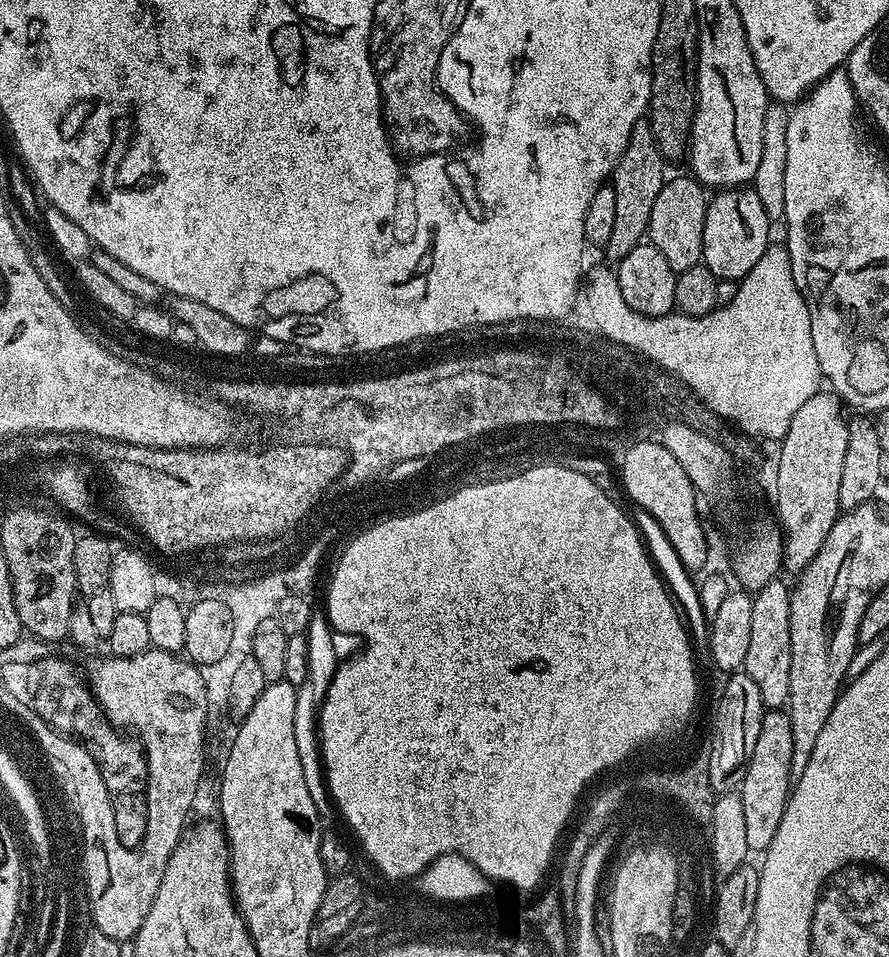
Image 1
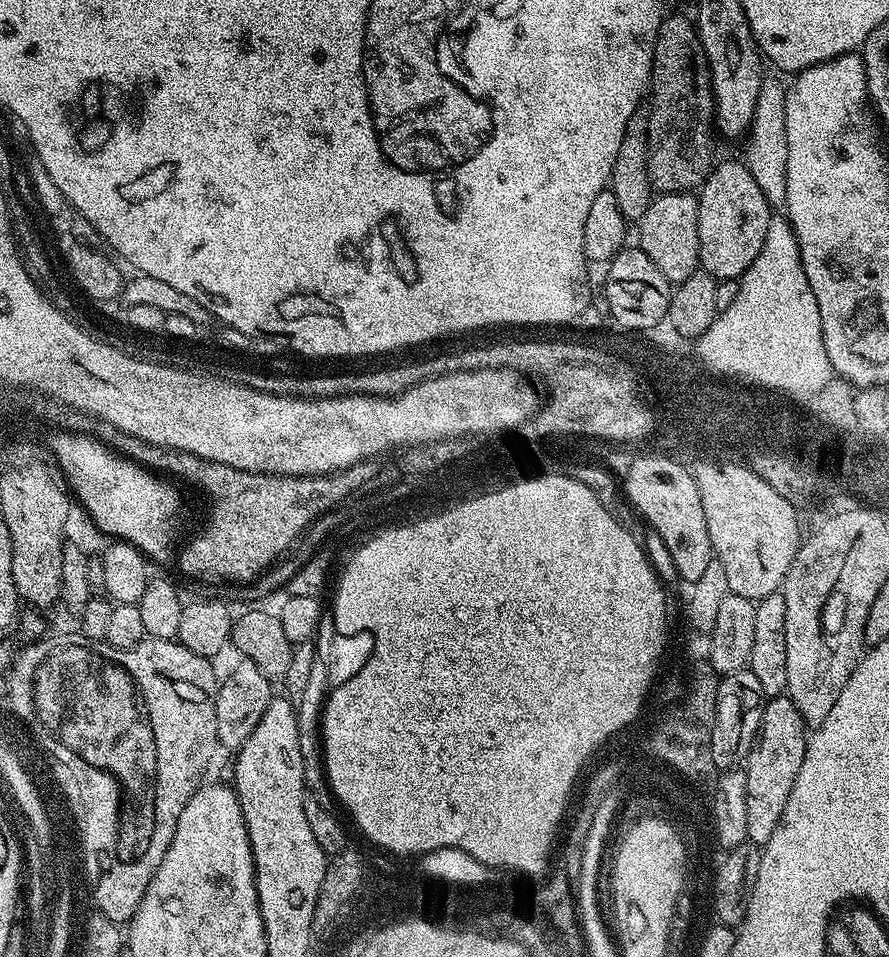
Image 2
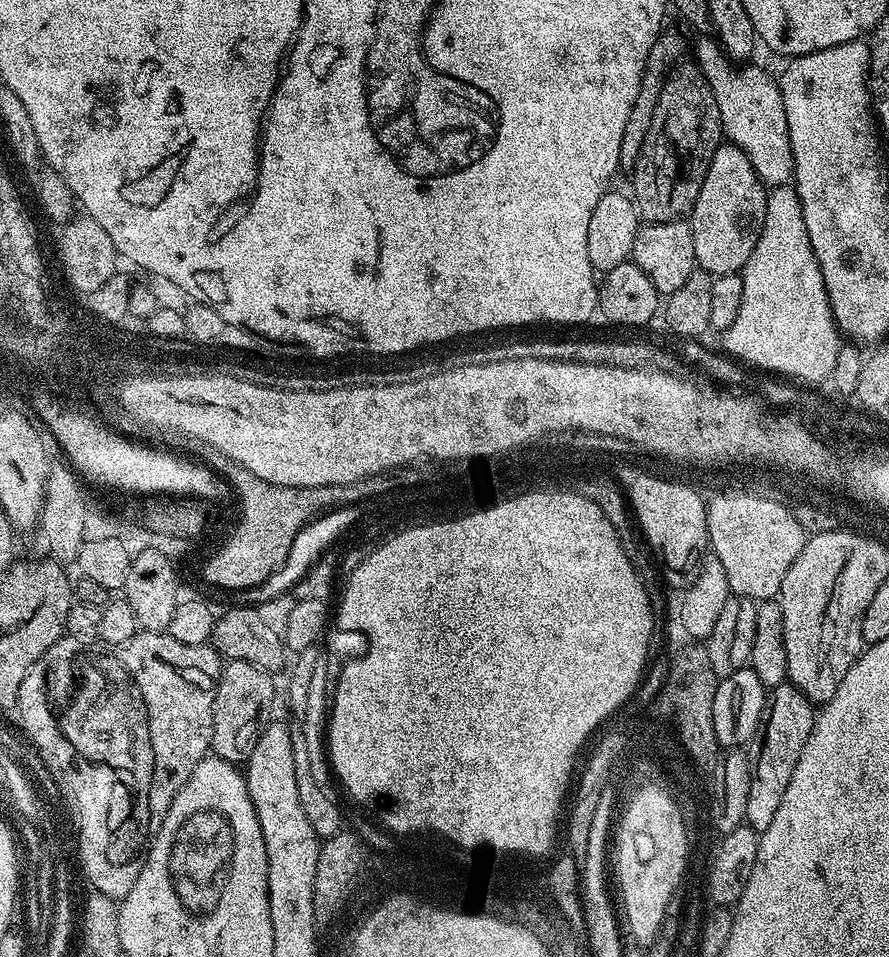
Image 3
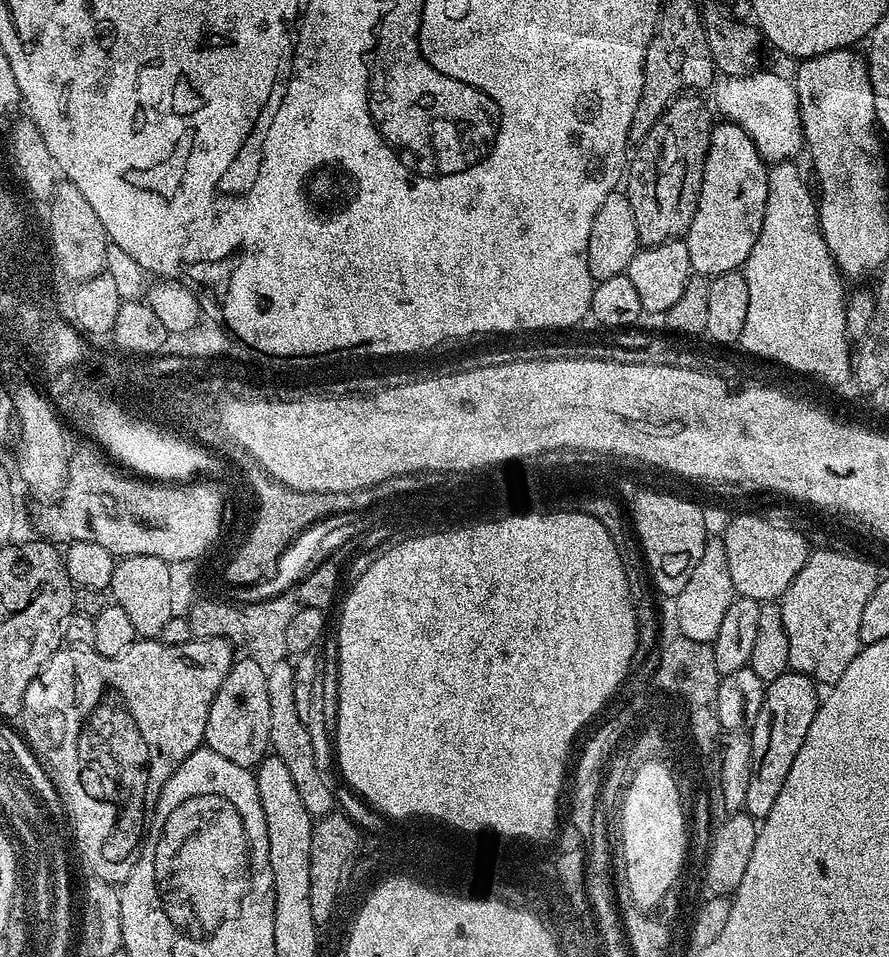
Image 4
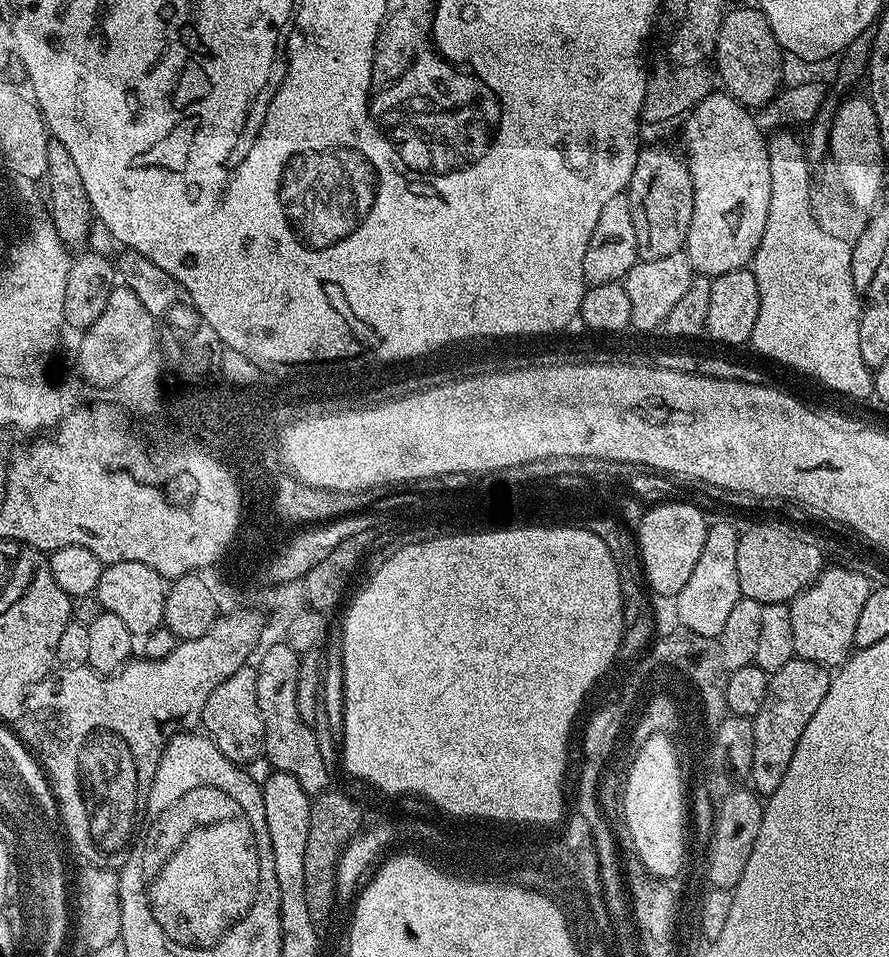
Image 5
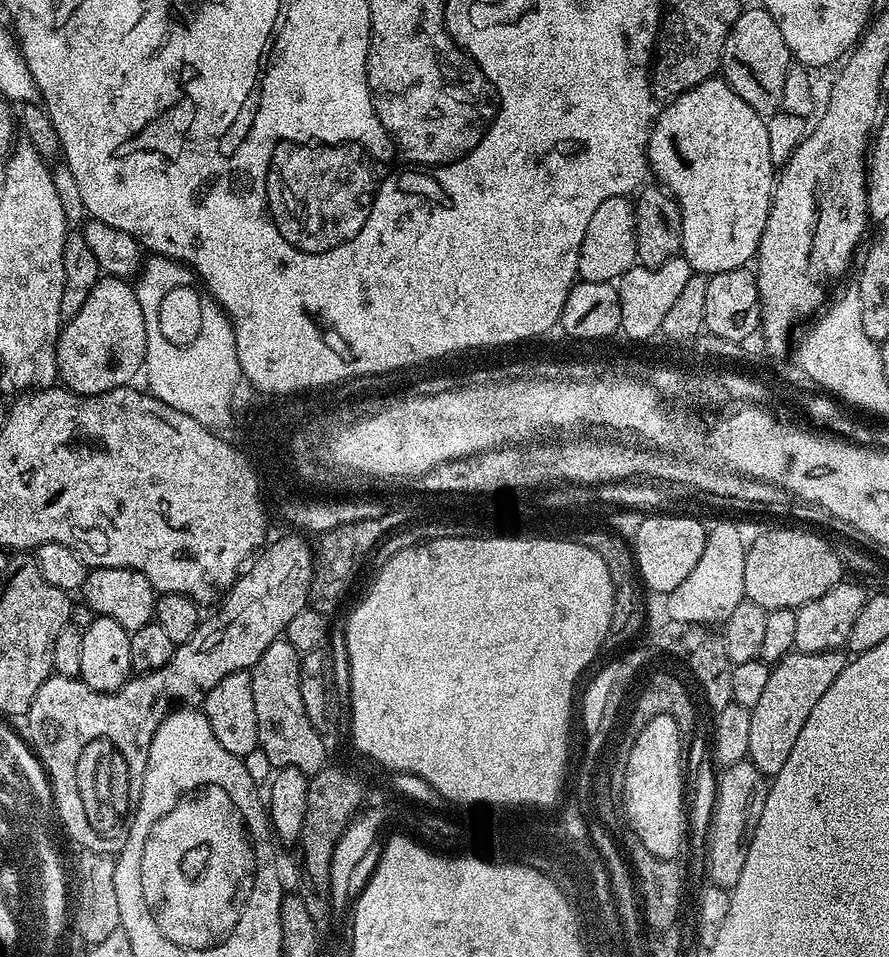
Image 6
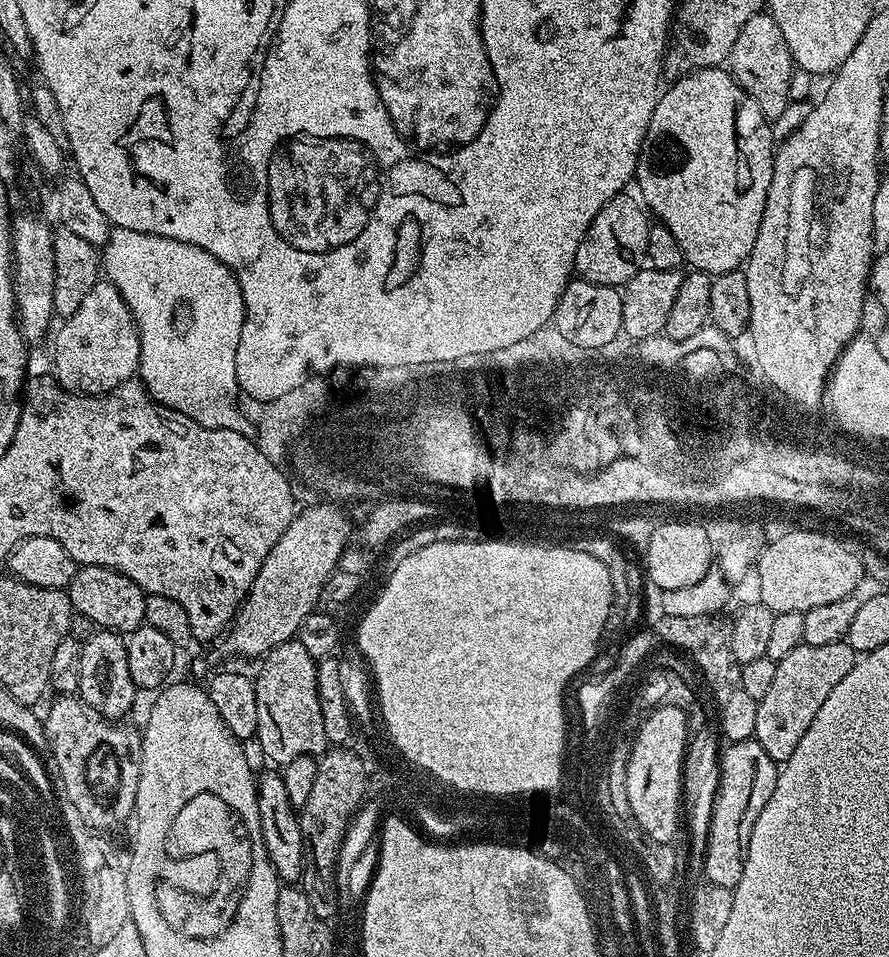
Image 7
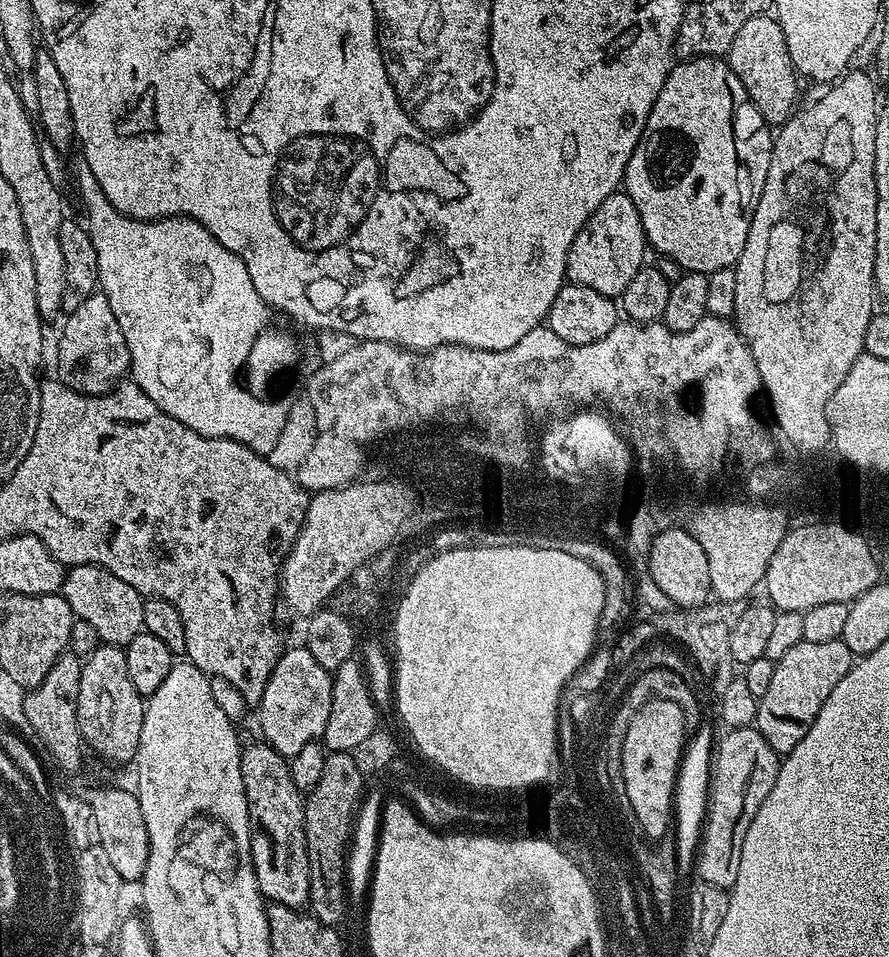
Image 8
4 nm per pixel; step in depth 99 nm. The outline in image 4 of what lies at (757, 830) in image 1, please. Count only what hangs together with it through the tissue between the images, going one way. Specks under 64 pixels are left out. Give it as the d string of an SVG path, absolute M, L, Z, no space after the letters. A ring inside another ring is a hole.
M789 670L782 674L782 678L767 681L762 710L758 710L758 718L750 729L754 762L743 806L747 815L763 818L774 807L786 783L786 774L790 774L790 766L794 766L794 754L798 754L802 741L806 739L806 730L810 730L810 722L814 722L814 714L820 708L821 697L816 696L816 691L816 681L801 672Z

